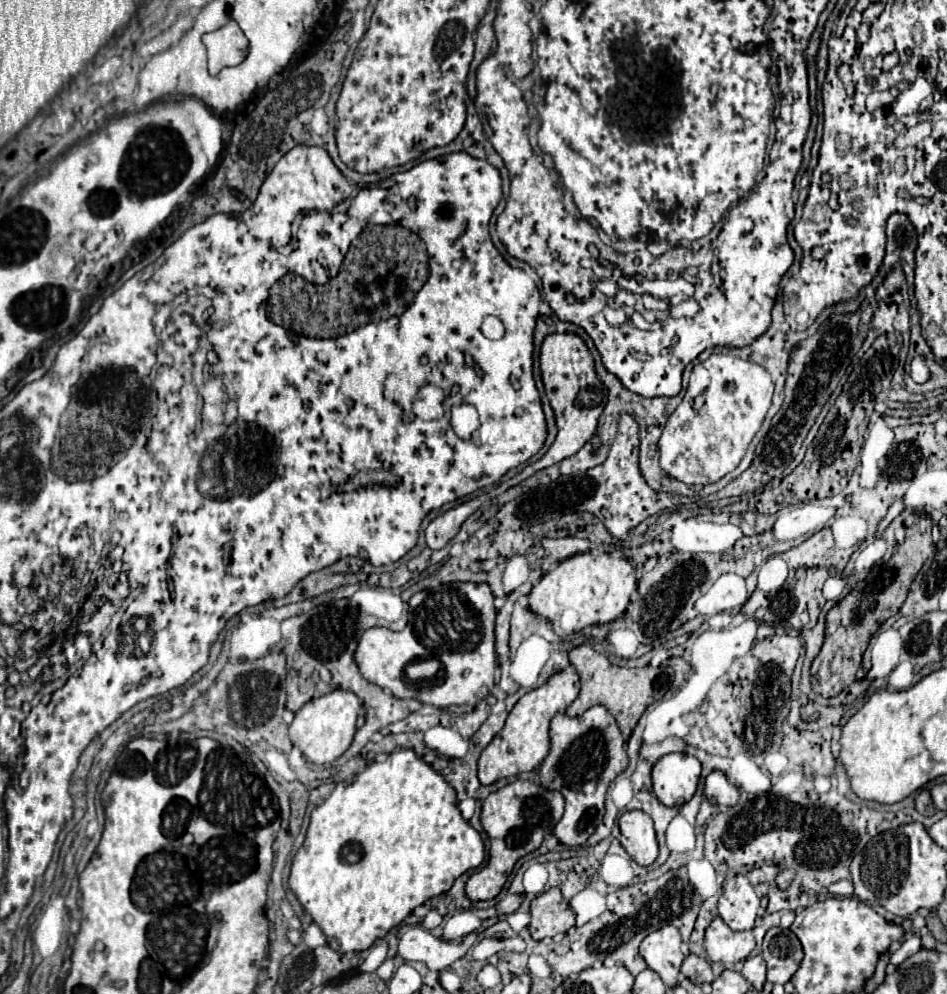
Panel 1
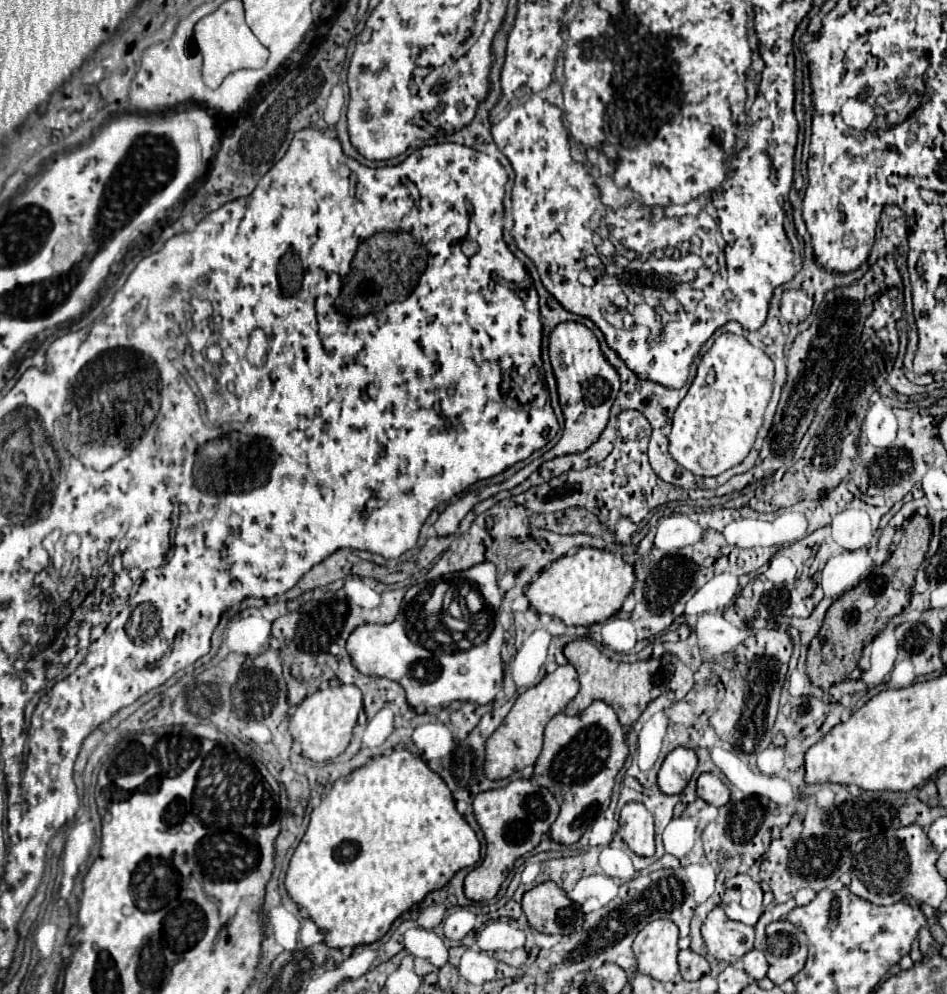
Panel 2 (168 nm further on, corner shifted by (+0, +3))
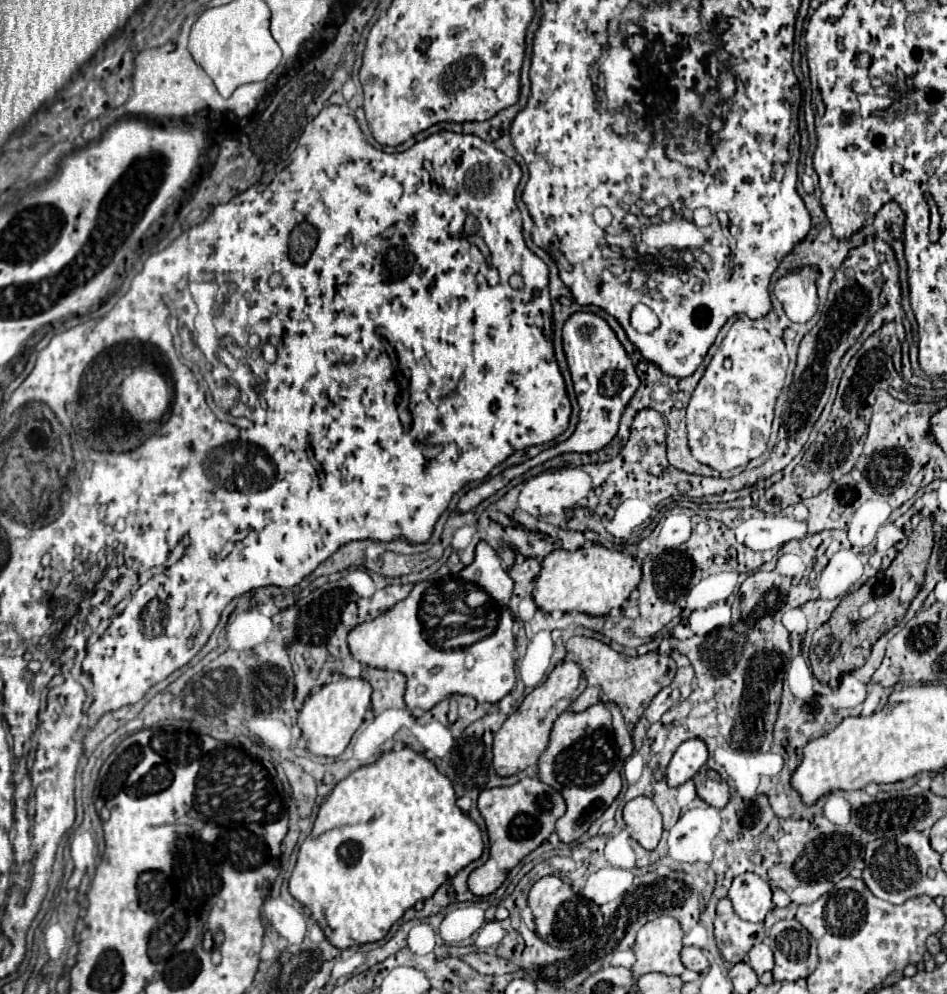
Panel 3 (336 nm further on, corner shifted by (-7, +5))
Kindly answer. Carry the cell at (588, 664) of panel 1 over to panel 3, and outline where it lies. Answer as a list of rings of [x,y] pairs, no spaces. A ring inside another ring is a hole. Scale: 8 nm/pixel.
[[[572,637],[566,643],[568,659],[580,665],[584,671],[584,677],[588,681],[586,691],[570,705],[570,711],[584,711],[596,703],[616,703],[622,713],[626,723],[632,727],[638,723],[650,701],[660,693],[662,687],[670,685],[676,677],[676,663],[670,659],[670,655],[662,655],[658,651],[640,655],[640,657],[624,657],[616,653],[610,645],[598,641],[598,639],[588,639],[588,637]]]

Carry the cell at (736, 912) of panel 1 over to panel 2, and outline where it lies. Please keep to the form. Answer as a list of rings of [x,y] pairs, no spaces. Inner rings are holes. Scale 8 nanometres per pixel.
[[[735,875],[725,883],[725,895],[721,901],[723,911],[729,919],[741,921],[745,925],[755,925],[763,907],[761,885],[755,883],[749,875]]]

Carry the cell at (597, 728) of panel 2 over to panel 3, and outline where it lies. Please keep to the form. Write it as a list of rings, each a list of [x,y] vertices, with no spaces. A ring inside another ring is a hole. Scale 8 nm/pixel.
[[[598,703],[582,713],[564,711],[550,733],[550,743],[538,761],[540,781],[558,789],[566,801],[566,813],[556,821],[556,833],[562,843],[580,839],[588,827],[600,819],[622,787],[622,765],[634,751],[630,731],[622,711],[614,703]]]

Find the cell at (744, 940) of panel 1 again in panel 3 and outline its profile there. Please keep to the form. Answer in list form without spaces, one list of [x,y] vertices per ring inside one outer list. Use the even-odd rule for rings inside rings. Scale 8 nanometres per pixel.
[[[720,899],[714,919],[714,937],[722,957],[728,963],[740,963],[748,961],[748,951],[756,943],[762,943],[766,935],[762,923],[740,919],[732,909],[730,899]]]

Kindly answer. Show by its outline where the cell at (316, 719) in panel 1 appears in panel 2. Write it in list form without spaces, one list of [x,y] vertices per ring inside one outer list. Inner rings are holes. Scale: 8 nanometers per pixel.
[[[339,685],[339,687],[327,687],[319,689],[311,697],[305,697],[303,703],[297,705],[297,711],[291,715],[289,731],[295,741],[301,743],[303,755],[309,757],[315,763],[325,763],[341,755],[349,741],[351,731],[357,723],[357,715],[363,709],[363,697],[357,685]]]

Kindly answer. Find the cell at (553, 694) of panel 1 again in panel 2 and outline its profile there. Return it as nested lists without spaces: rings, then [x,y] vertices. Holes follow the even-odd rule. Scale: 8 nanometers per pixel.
[[[571,663],[559,665],[553,673],[547,673],[543,681],[535,687],[529,687],[521,693],[505,717],[505,721],[495,729],[495,733],[487,739],[487,757],[485,757],[485,775],[487,779],[505,779],[513,771],[521,771],[527,765],[535,765],[541,745],[543,745],[543,729],[549,719],[561,711],[565,711],[567,703],[577,695],[579,681]]]

